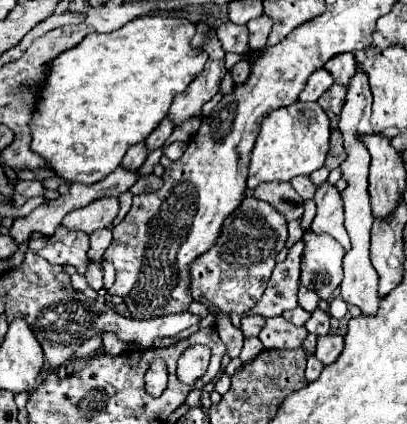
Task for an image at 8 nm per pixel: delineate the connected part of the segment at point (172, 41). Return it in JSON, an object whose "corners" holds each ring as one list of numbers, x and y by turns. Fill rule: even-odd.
{"corners":[[141,16,111,34,89,34,83,42,53,58,43,80,35,114,29,122,31,150,43,156,45,164,67,182,95,184,113,172,129,146,145,140,165,118,173,96,187,90,191,80,203,70,207,56,189,46,195,24,183,18]]}

